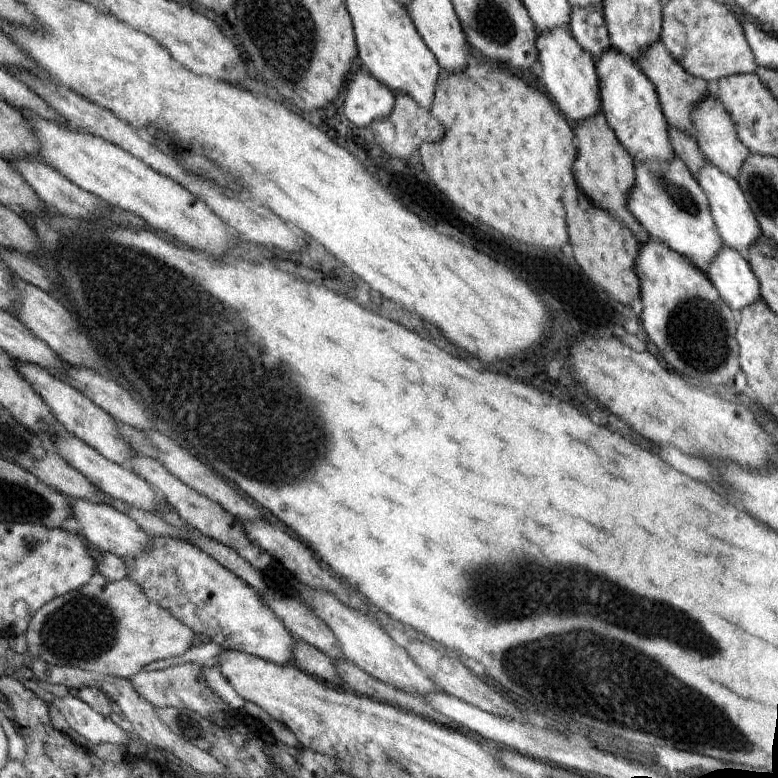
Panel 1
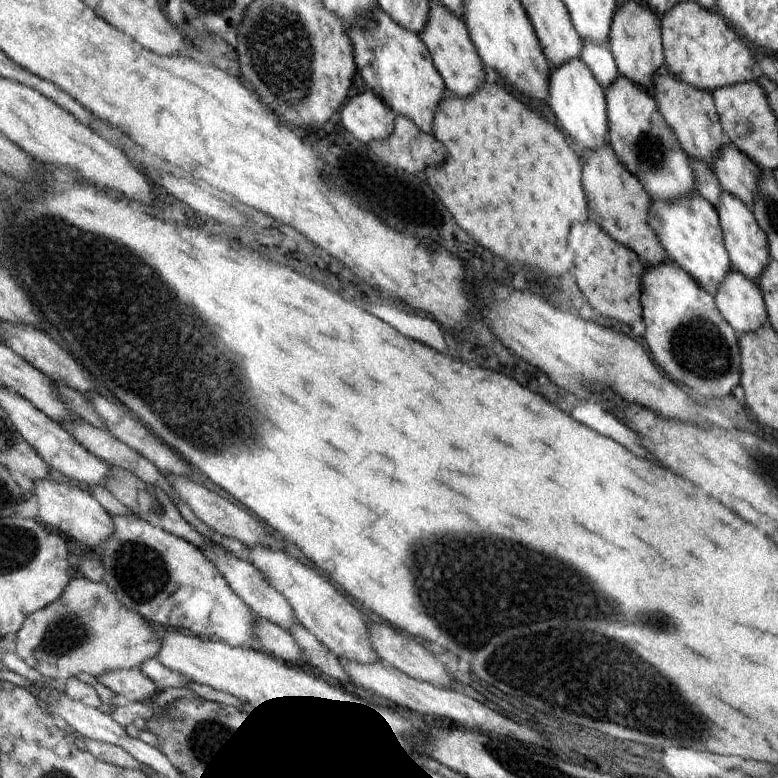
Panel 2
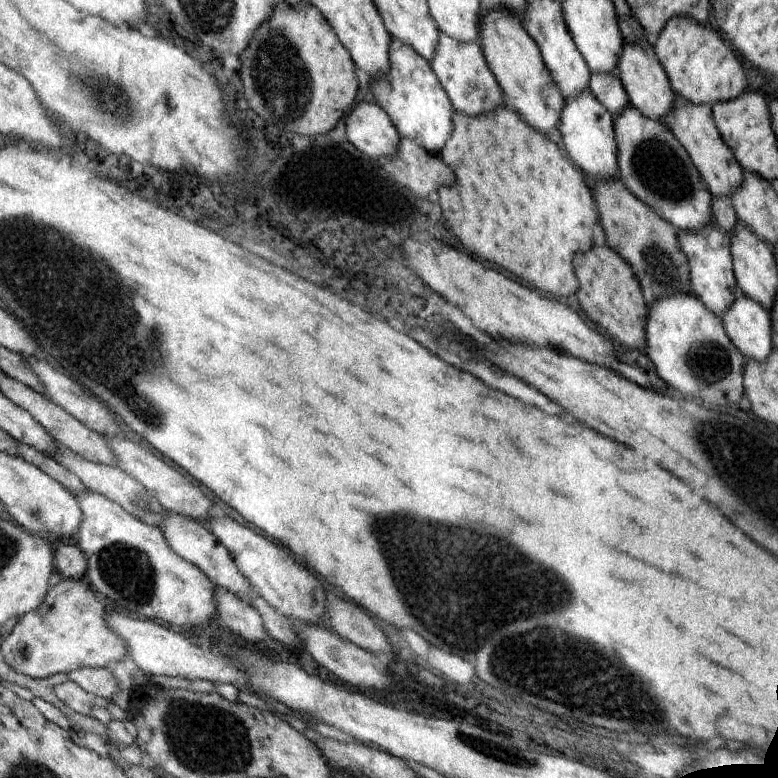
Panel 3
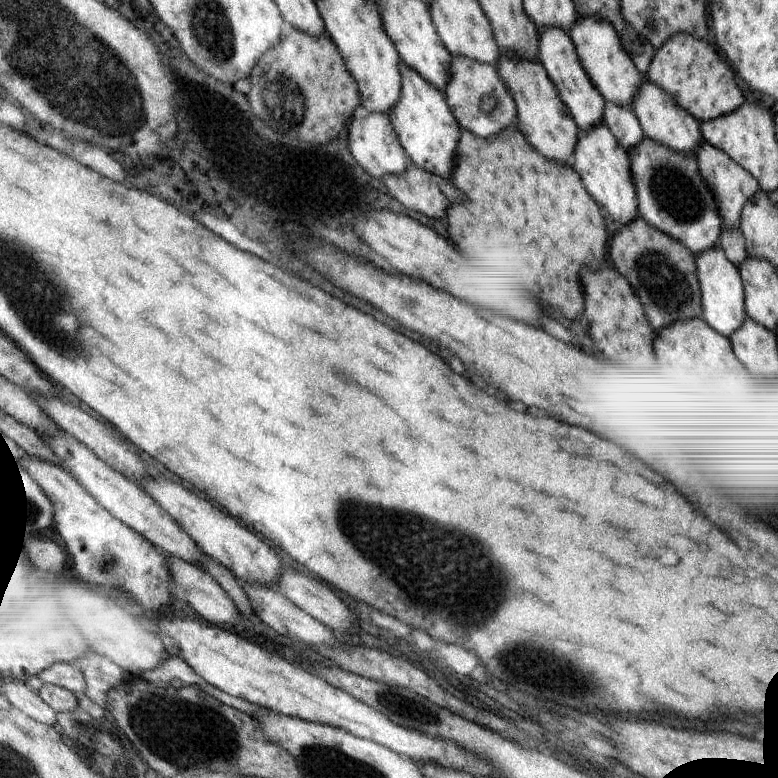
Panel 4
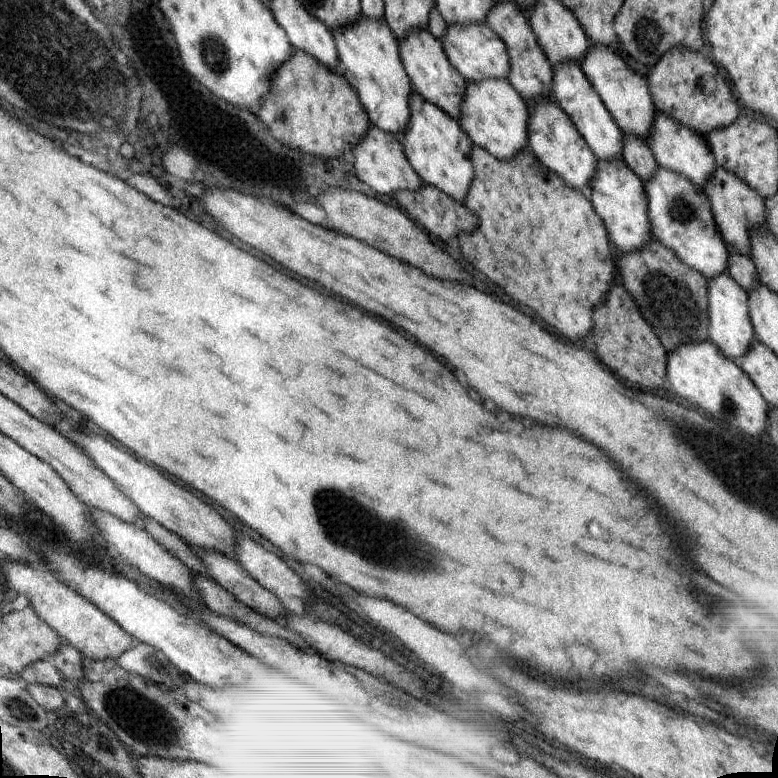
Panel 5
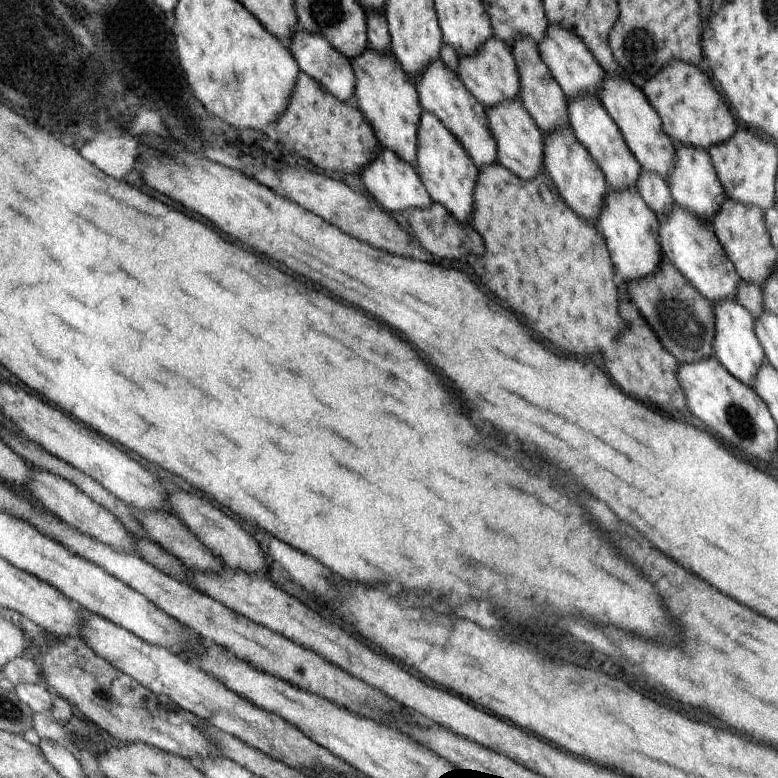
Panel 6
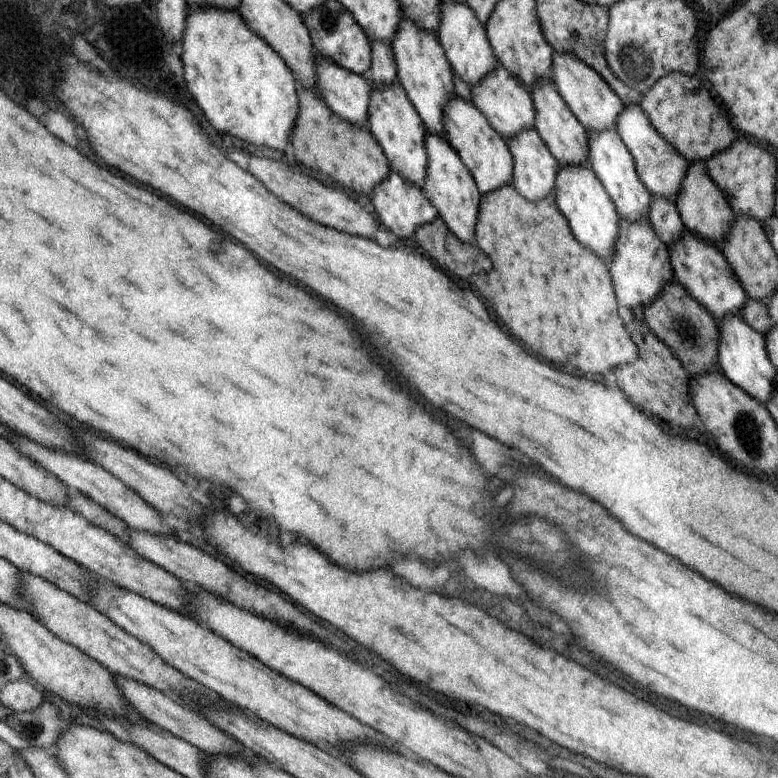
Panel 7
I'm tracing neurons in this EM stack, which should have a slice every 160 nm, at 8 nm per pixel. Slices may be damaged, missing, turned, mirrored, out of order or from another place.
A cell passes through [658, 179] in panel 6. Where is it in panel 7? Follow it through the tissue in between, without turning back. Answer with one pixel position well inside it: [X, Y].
[664, 213]

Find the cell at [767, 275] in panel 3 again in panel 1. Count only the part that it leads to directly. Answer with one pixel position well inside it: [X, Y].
[736, 222]

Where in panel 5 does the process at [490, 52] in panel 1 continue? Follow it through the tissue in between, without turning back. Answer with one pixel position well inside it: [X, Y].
[553, 135]

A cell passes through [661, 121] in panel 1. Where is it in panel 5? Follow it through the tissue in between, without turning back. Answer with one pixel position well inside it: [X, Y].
[682, 214]

